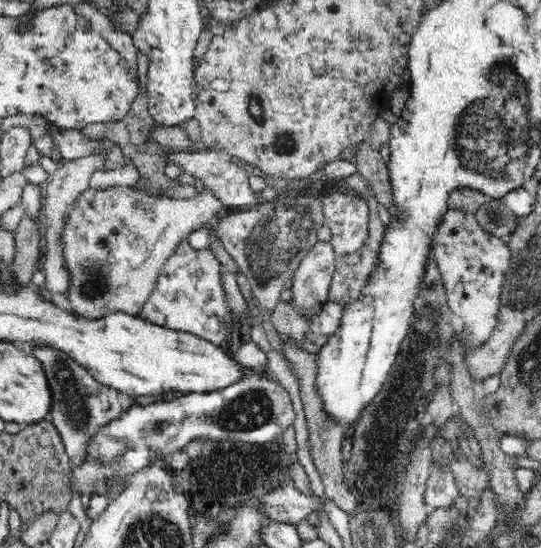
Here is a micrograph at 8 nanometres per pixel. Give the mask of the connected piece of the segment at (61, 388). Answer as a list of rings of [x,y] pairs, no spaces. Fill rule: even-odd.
[[[34,343],[32,354],[44,365],[45,375],[52,387],[54,408],[50,412],[51,423],[62,437],[70,463],[79,463],[83,459],[87,442],[98,432],[98,428],[102,428],[107,421],[122,412],[122,406],[118,402],[118,391],[100,384],[82,365],[72,360],[61,349]]]

